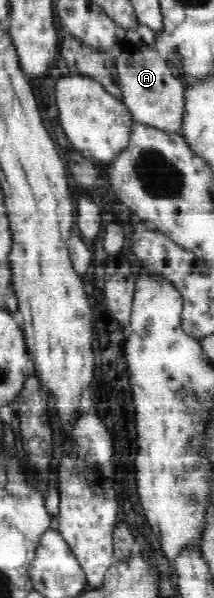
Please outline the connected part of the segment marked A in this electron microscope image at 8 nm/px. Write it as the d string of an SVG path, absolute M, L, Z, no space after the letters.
M140 40L113 60L119 75L122 101L131 111L133 119L142 125L162 130L163 133L180 133L185 117L185 85L173 76L166 60L155 46Z

